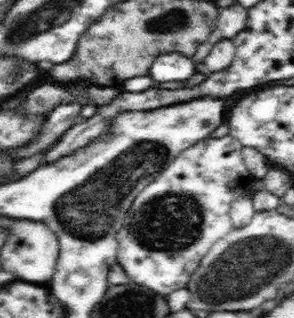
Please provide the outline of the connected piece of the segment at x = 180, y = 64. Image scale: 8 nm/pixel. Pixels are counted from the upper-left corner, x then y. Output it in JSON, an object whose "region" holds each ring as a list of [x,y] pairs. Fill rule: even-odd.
{"region":[[[176,52],[161,55],[156,58],[156,62],[153,64],[154,68],[152,68],[150,76],[156,82],[188,80],[196,72],[196,68],[192,64],[192,59]]]}

